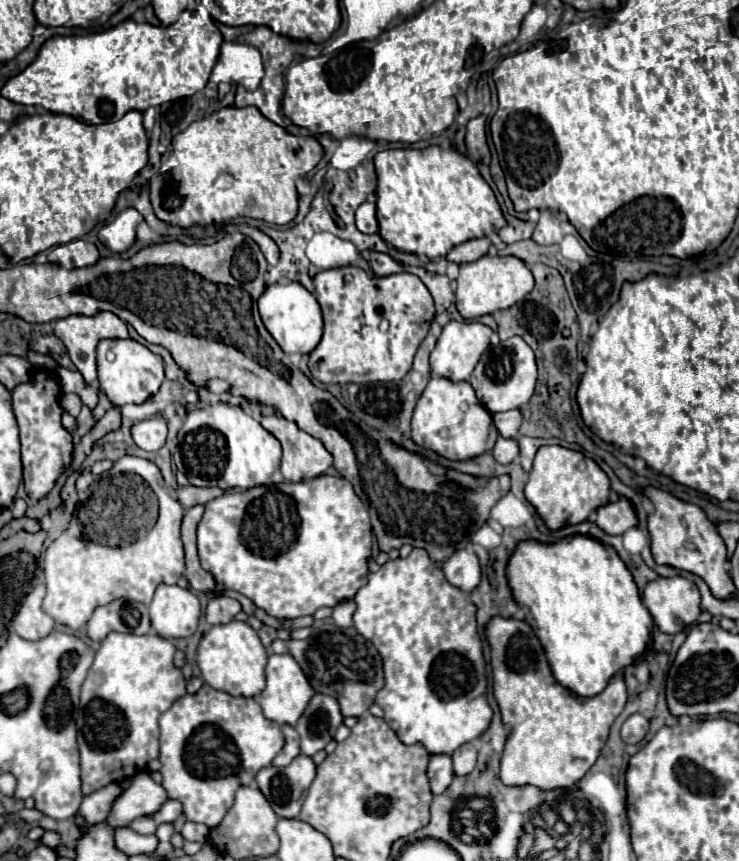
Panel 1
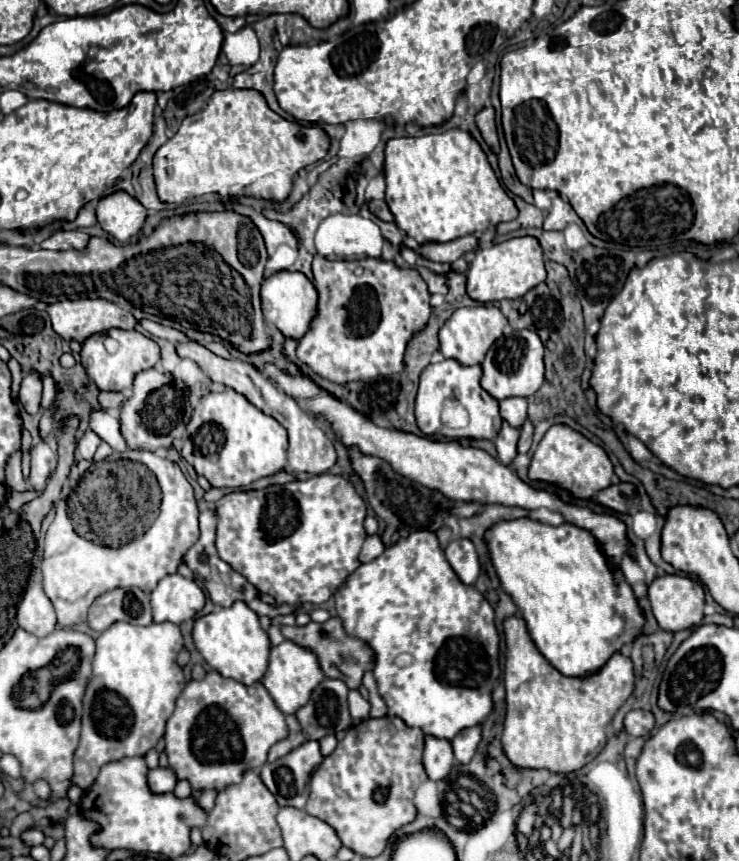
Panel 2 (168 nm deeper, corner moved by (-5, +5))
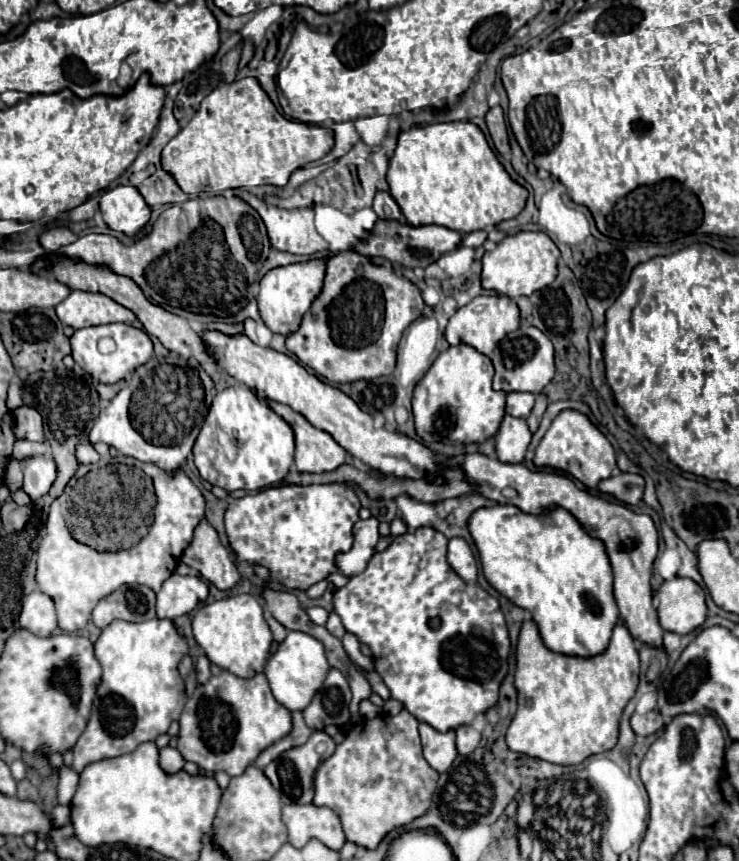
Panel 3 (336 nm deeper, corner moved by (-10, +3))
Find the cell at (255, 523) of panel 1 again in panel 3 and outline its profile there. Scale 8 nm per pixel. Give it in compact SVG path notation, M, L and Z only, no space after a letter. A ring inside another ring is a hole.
M331 483L331 485L281 485L281 487L271 487L271 489L259 491L257 495L247 495L247 497L241 497L241 499L231 499L229 509L225 513L225 529L227 529L227 535L229 535L229 543L231 543L233 551L237 553L239 561L247 561L249 565L257 563L257 565L267 567L271 571L271 579L279 581L287 589L303 589L303 591L307 591L313 583L317 583L317 581L325 579L329 573L337 571L335 555L339 551L349 551L349 547L353 543L351 529L353 529L353 523L359 519L359 509L361 509L361 503L359 503L355 491L349 485L339 485L339 483Z

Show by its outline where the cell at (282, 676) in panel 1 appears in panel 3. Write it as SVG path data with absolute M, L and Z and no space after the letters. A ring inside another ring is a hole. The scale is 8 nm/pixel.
M289 631L285 641L279 643L277 653L271 655L269 661L265 663L263 673L269 679L275 699L283 707L287 707L289 711L303 711L311 703L315 691L319 691L323 679L327 677L329 663L327 663L323 645L315 637L311 637L303 631Z

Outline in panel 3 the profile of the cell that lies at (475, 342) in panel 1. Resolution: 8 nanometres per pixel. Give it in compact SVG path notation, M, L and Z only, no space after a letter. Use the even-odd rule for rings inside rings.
M481 295L481 297L475 297L473 301L469 301L465 307L457 309L457 313L447 323L445 337L447 337L449 345L467 343L467 345L475 347L477 351L491 355L491 351L497 347L497 343L507 333L515 331L517 327L519 327L519 307L513 299L503 297L503 295Z

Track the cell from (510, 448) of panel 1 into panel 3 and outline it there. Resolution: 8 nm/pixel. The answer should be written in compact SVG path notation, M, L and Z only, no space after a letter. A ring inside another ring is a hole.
M505 415L495 435L497 459L505 463L523 463L525 451L531 441L531 431L523 417Z

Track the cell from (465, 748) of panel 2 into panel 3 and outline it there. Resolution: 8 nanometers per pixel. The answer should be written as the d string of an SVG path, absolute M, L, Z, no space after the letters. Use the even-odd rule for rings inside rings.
M463 725L463 727L457 727L455 733L457 733L457 751L461 755L469 755L471 751L475 751L481 739L481 733L477 729L473 729L471 725Z

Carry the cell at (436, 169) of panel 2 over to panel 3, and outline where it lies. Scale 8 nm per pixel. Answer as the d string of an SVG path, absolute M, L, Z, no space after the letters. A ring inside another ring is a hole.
M449 121L433 125L413 125L399 135L397 149L389 161L387 183L409 225L443 225L459 233L471 233L487 225L497 225L517 217L527 201L527 189L515 183L491 151L483 131L471 121Z

